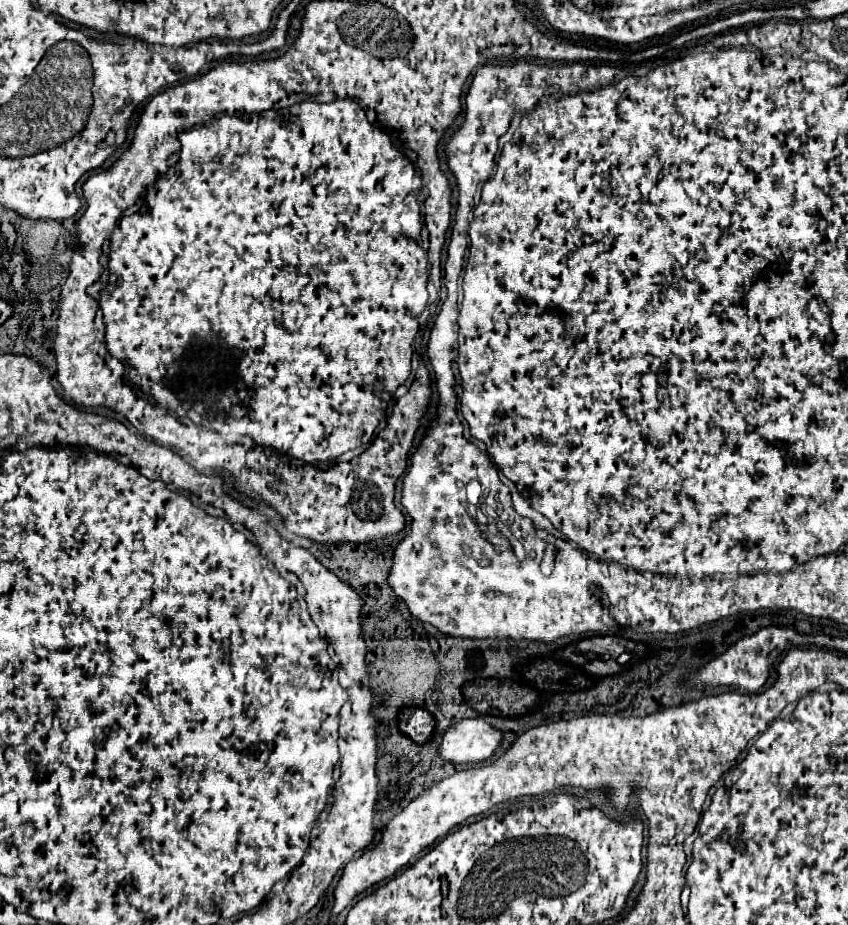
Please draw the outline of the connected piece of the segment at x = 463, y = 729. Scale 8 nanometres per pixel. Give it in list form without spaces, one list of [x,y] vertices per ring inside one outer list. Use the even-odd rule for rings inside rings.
[[[464,718],[442,734],[436,752],[440,758],[456,764],[482,762],[494,754],[500,738],[502,734],[484,720]]]

